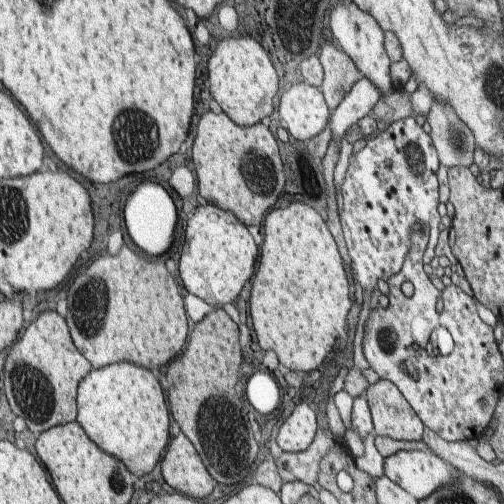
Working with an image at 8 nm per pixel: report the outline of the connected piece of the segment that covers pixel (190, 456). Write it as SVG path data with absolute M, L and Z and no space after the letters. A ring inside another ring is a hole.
M172 420L171 446L168 447L160 468L166 484L189 497L203 499L216 486L216 480L212 480L212 476L208 474L190 438L182 426L178 426L174 420Z

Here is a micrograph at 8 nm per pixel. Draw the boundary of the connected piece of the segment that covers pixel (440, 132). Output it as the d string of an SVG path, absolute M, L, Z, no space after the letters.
M448 102L432 103L427 114L432 144L440 152L439 164L446 167L462 165L470 167L476 150L472 130L460 120L456 110Z

